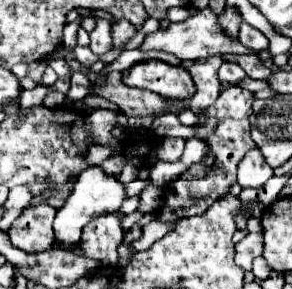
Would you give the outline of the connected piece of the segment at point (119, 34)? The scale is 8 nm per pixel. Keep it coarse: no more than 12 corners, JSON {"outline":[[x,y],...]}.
{"outline":[[125,20],[113,22],[113,48],[119,50],[137,30]]}

